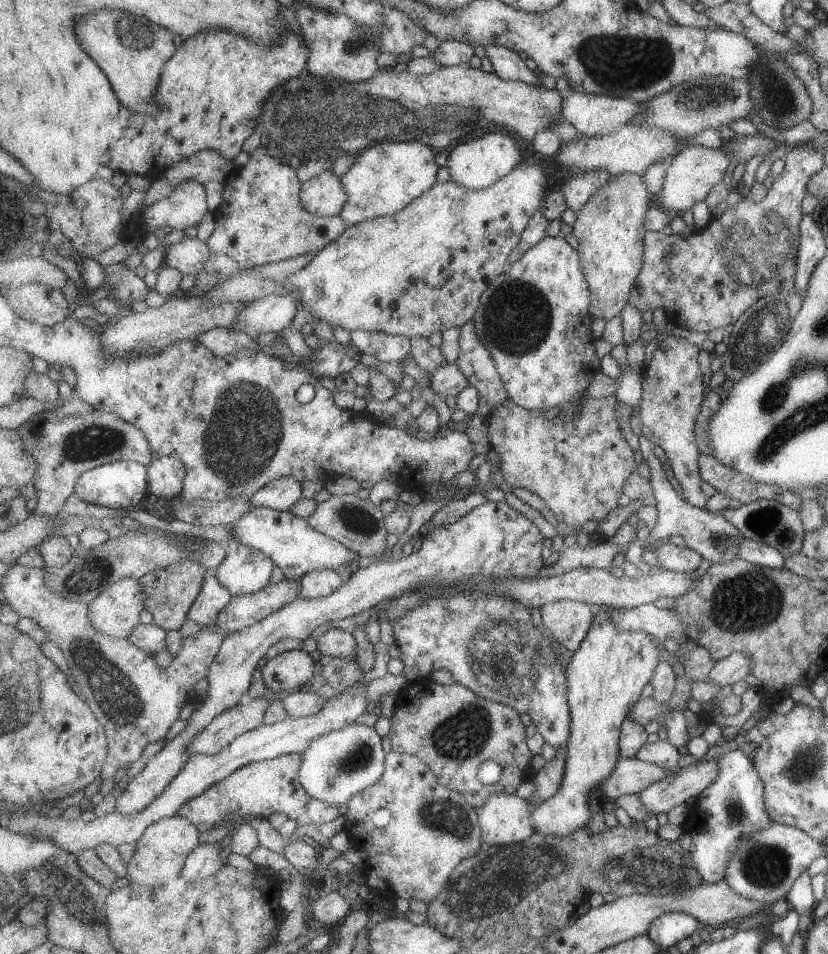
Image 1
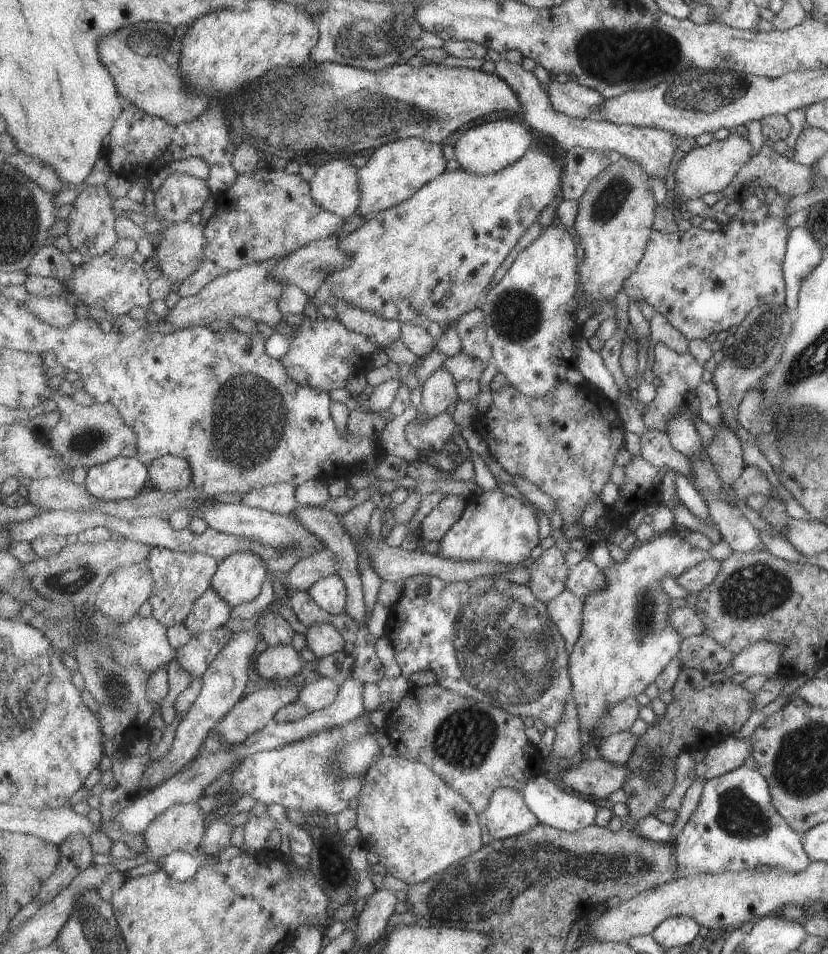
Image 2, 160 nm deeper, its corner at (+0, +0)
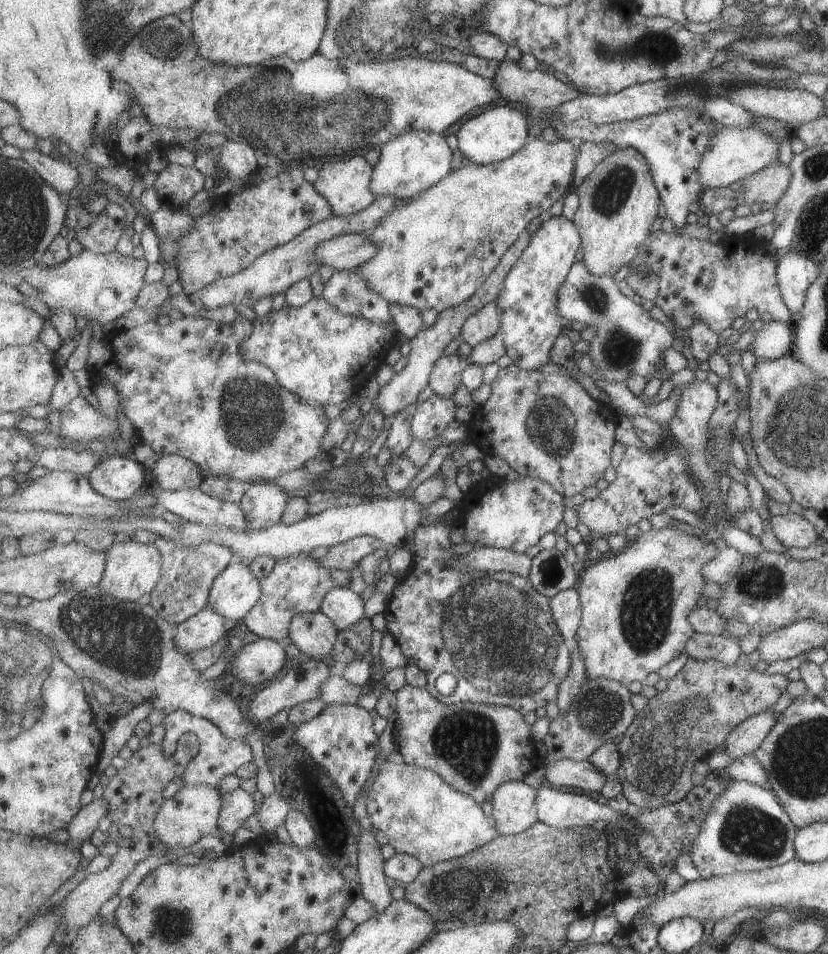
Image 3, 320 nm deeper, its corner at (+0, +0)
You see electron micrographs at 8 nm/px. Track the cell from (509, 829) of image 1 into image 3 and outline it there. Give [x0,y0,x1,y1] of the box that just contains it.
[492,781,540,835]

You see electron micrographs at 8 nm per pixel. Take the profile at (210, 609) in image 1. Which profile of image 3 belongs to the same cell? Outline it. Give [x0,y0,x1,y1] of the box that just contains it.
[176,606,231,655]

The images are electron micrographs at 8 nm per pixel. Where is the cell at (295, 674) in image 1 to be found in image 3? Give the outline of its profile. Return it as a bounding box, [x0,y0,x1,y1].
[229,637,287,686]

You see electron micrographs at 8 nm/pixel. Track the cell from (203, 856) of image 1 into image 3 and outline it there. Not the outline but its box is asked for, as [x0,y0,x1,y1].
[219,787,259,834]

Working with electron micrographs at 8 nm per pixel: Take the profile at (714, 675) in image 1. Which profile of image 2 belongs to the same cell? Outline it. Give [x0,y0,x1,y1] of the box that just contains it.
[730,641,782,675]

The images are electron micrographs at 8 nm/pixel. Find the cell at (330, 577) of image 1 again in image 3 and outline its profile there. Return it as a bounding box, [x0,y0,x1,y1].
[322,587,365,631]

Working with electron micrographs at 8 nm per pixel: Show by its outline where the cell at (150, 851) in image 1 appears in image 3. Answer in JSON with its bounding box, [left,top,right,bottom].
[154,785,223,849]

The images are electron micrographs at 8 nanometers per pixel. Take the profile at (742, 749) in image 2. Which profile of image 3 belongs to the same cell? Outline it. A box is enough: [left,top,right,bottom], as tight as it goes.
[723,709,780,758]

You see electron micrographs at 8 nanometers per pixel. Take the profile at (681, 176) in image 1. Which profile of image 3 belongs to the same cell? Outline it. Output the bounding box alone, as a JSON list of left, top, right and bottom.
[696,125,779,190]

